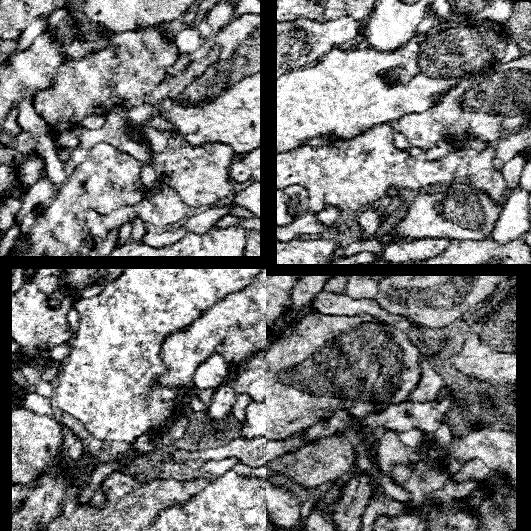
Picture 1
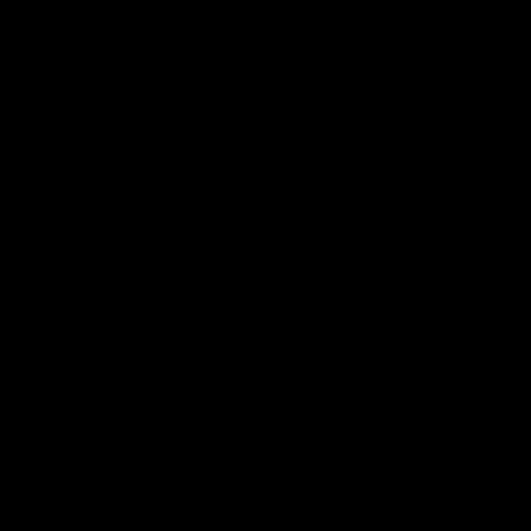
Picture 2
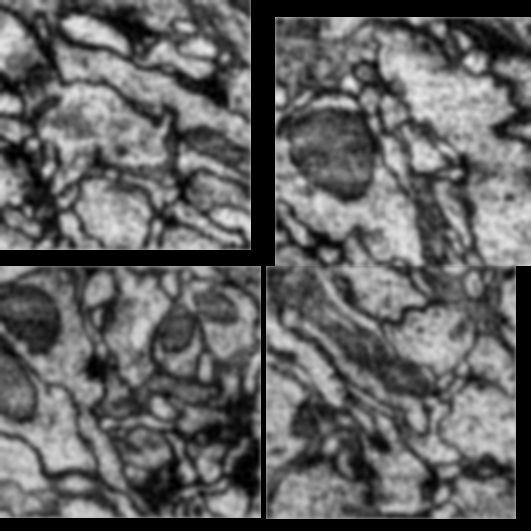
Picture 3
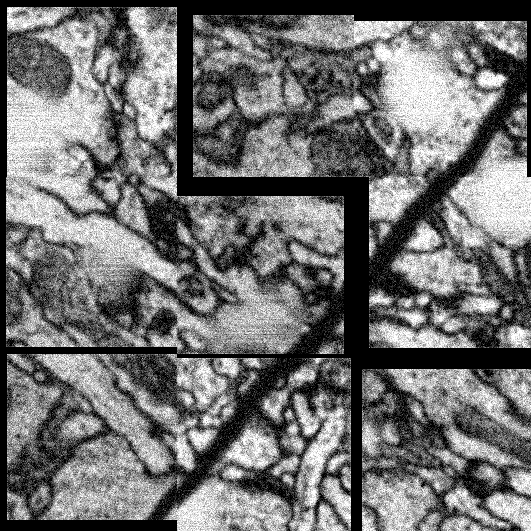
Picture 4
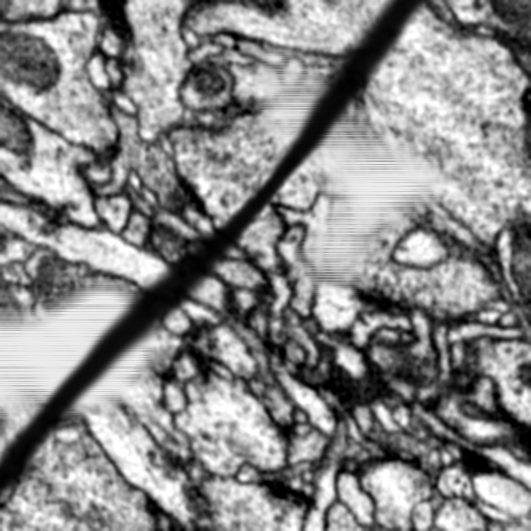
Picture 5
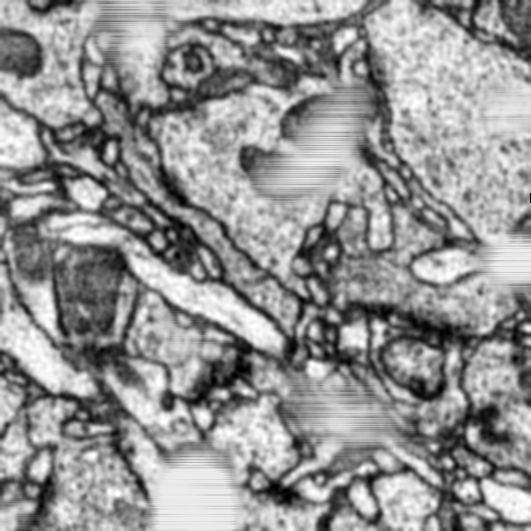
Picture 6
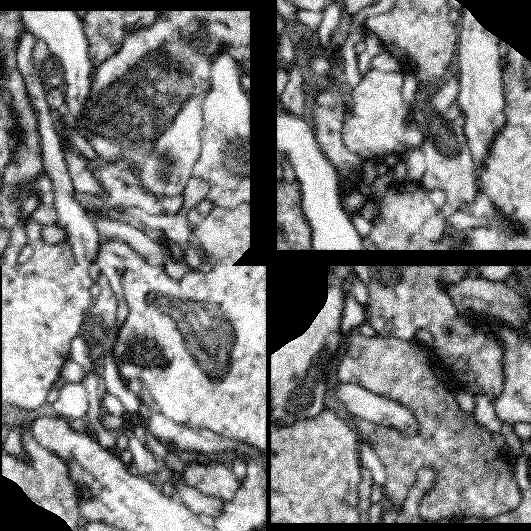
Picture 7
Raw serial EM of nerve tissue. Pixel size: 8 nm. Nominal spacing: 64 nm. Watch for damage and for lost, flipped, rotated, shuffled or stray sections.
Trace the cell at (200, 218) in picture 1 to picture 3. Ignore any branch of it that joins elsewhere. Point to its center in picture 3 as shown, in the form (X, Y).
(472, 283)

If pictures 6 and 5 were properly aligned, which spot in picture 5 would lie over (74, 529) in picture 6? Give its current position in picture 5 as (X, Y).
(51, 510)

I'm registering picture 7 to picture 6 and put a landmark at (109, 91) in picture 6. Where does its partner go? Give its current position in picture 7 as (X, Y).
(7, 244)

